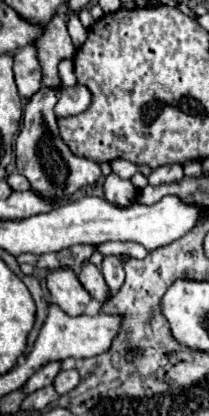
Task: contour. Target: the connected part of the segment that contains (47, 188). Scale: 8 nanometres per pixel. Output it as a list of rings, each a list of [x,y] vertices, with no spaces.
[[[42,86],[34,96],[30,96],[22,114],[22,128],[16,136],[16,168],[28,178],[30,190],[54,204],[64,204],[76,196],[78,190],[92,186],[100,178],[100,166],[92,160],[82,160],[64,144],[54,106],[58,100],[58,88]]]

